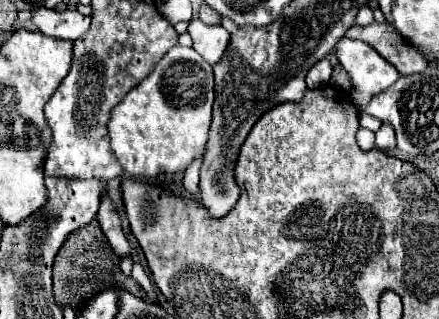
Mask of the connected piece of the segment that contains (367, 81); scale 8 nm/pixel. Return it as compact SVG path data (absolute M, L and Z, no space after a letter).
M340 38L336 48L338 62L348 72L352 82L350 98L360 110L364 110L364 106L376 94L388 90L400 76L394 66L390 66L390 62L386 62L372 46L362 40Z

